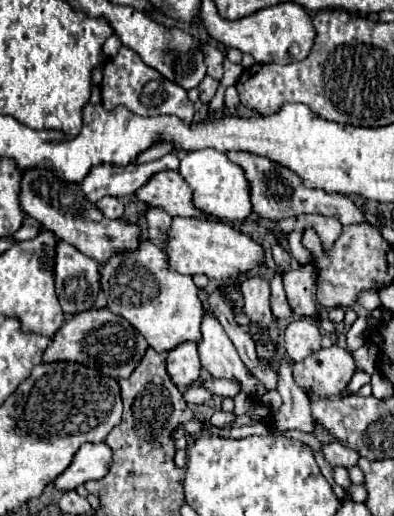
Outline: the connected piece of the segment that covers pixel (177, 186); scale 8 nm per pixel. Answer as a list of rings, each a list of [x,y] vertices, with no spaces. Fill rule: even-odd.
[[[158,171],[146,185],[142,185],[134,197],[148,207],[160,207],[172,217],[200,217],[206,219],[202,211],[194,209],[190,201],[190,187],[182,181],[178,171]]]

